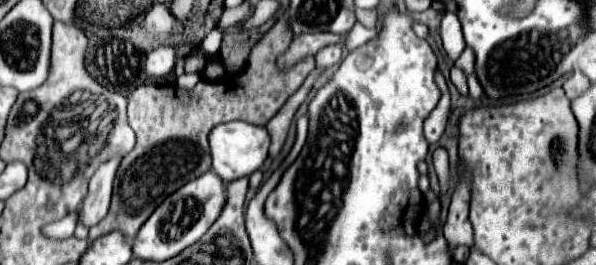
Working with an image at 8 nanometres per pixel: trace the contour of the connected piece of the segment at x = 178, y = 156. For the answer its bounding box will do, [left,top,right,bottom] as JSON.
[88,17,314,243]

